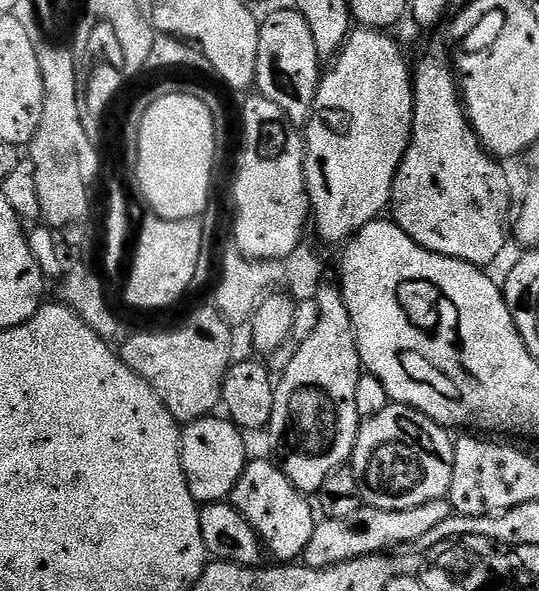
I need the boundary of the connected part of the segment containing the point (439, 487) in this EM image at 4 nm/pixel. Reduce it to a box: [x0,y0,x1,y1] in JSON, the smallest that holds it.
[350,402,456,510]

